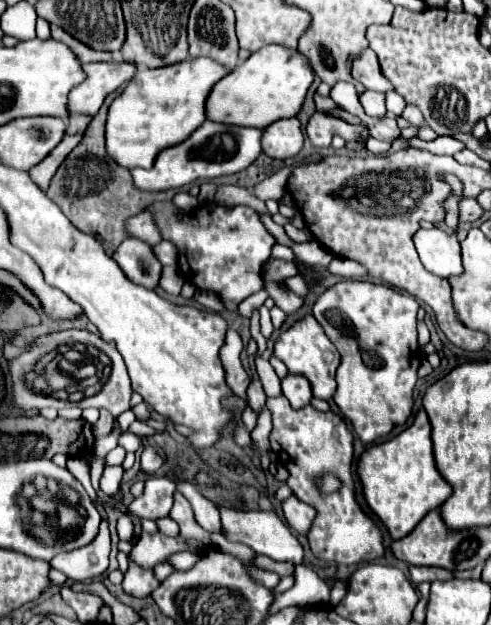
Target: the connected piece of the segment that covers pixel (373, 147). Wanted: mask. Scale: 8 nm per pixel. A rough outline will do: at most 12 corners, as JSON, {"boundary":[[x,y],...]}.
{"boundary":[[369,137],[366,148],[373,155],[391,151],[391,143]]}

